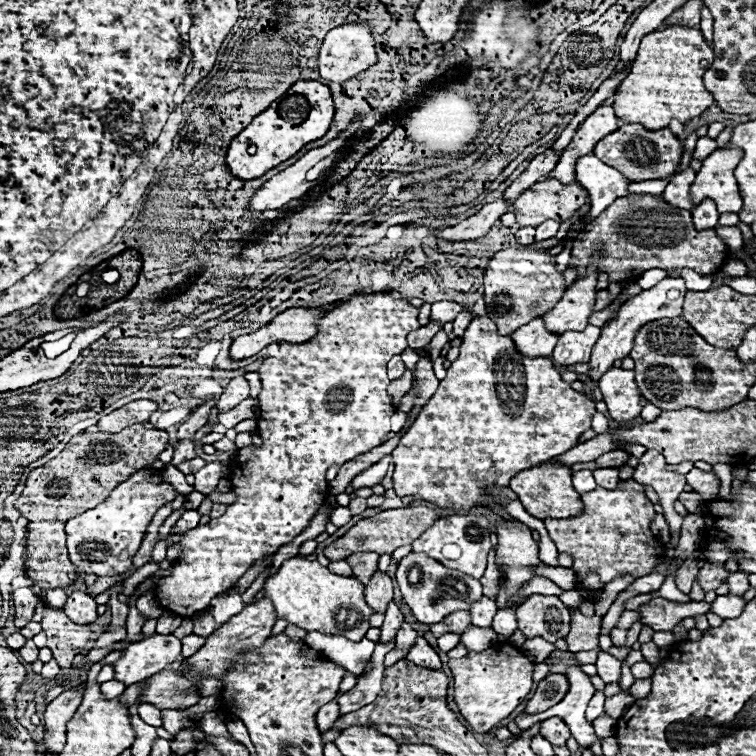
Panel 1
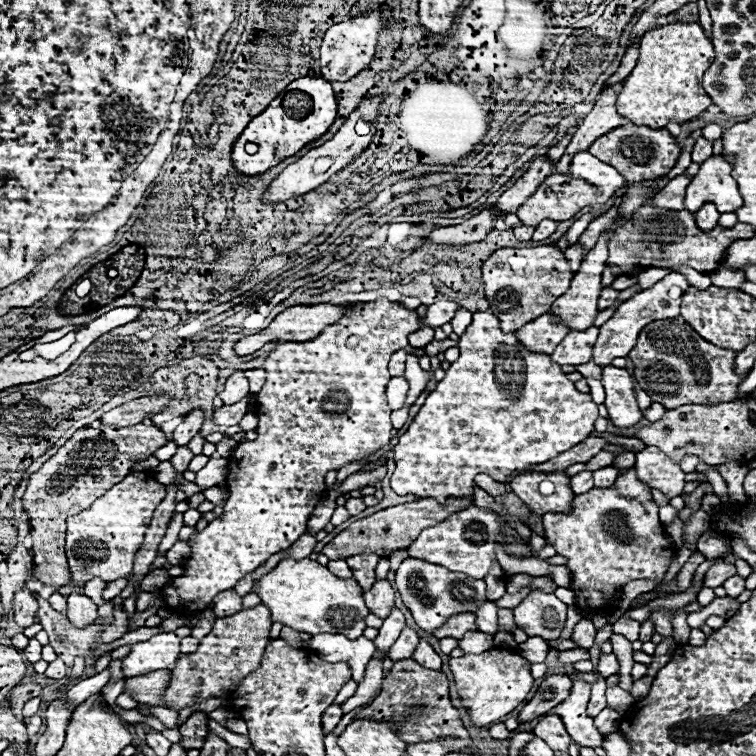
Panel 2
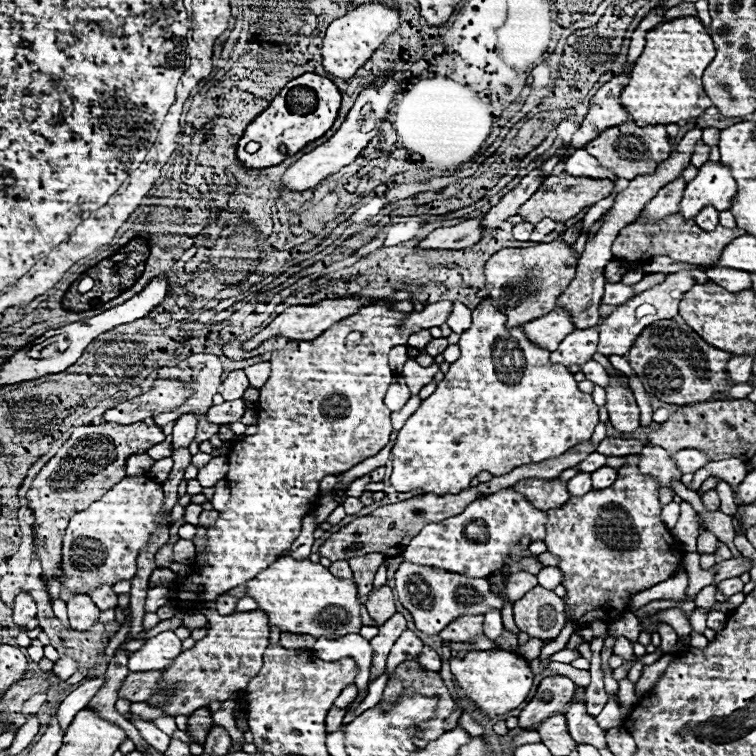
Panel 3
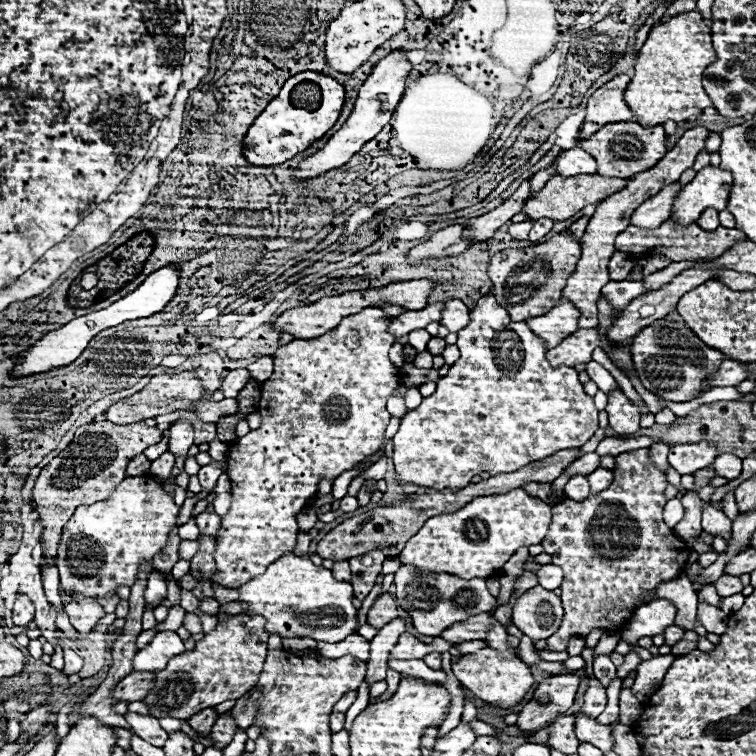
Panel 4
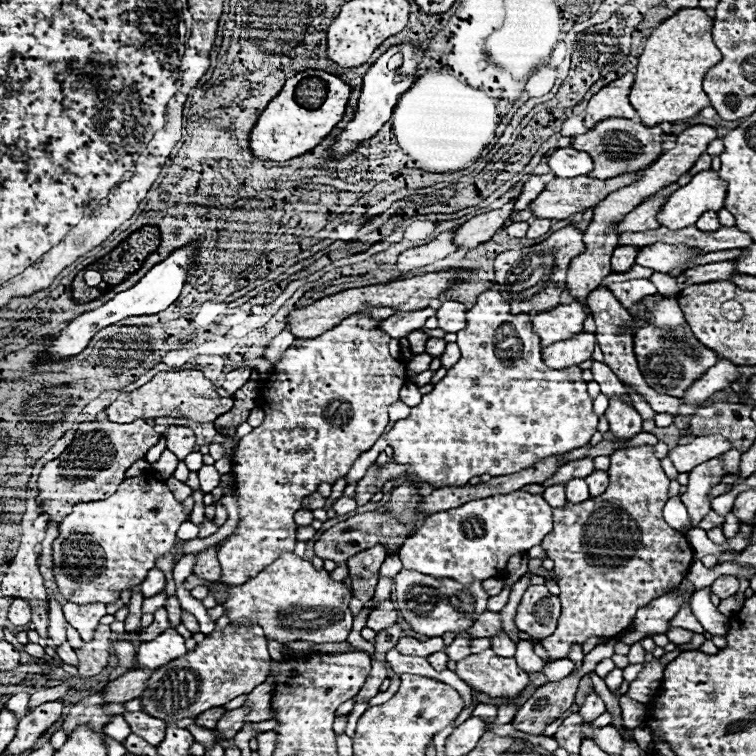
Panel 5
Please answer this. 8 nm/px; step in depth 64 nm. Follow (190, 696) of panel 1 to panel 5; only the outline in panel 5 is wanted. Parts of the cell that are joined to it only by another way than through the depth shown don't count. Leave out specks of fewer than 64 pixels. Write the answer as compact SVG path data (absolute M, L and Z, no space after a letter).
M128 670L104 686L102 698L106 698L106 702L128 702L132 698L140 698L148 678L150 672L146 670Z

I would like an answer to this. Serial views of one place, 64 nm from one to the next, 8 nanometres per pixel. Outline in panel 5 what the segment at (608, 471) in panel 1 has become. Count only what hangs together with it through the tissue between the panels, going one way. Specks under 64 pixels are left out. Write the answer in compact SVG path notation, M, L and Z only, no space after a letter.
M596 470L590 476L586 476L584 480L586 480L588 488L590 488L590 498L602 494L602 490L606 490L606 486L608 486L608 474L606 472L598 472Z

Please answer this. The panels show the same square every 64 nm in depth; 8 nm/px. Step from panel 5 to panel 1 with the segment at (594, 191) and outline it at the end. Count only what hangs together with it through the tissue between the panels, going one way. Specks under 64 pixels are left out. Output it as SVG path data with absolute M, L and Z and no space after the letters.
M556 178L534 184L514 202L516 222L520 226L540 226L544 220L564 222L588 202L588 192L578 184L562 184Z

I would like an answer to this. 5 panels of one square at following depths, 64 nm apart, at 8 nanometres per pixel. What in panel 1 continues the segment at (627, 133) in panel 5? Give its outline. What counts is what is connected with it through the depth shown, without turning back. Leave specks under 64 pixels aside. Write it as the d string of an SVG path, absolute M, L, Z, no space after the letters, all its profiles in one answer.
M624 124L616 132L602 138L594 146L592 154L596 158L600 158L602 162L606 162L608 166L614 166L618 172L626 174L626 178L630 178L630 182L640 182L640 180L668 178L680 164L682 150L684 150L684 144L668 128L646 130L640 124Z

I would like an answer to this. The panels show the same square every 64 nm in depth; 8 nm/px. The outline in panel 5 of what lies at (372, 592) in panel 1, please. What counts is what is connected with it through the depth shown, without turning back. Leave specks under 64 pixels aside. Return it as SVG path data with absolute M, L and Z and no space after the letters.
M388 600L388 602L382 602L380 606L376 606L368 620L366 620L366 628L378 632L378 630L386 630L386 626L392 626L394 622L398 620L398 610L394 608L394 604Z

